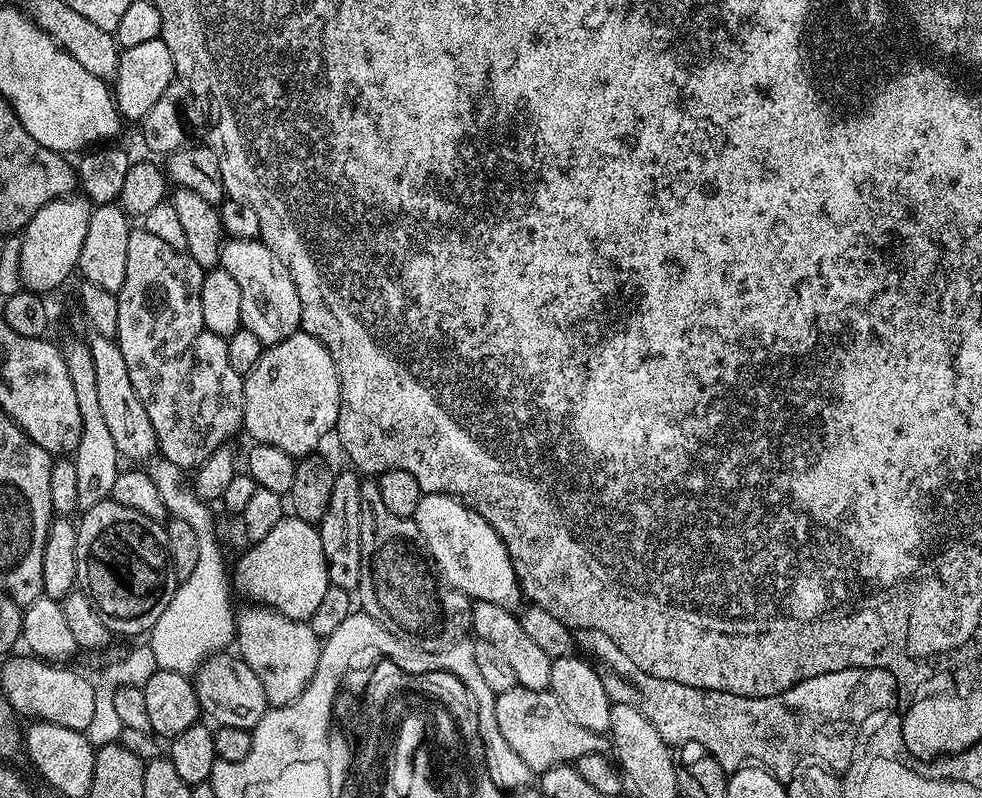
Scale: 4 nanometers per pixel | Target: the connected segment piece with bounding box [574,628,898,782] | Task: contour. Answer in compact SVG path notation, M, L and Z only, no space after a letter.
M577 628L574 632L574 644L591 663L596 666L596 673L602 678L602 686L606 686L606 694L613 704L634 706L650 723L657 728L658 734L669 746L679 746L686 742L702 742L714 758L731 774L745 767L746 762L755 762L759 767L767 768L777 780L787 782L793 779L802 760L812 756L820 757L820 767L827 772L843 774L851 766L858 752L856 739L864 728L864 723L871 716L879 717L893 711L896 704L896 684L898 678L893 672L884 668L847 668L834 670L830 674L818 674L818 678L806 678L798 682L790 690L779 692L773 696L735 696L729 692L715 692L694 686L682 686L682 682L670 682L666 678L654 678L654 674L646 674L618 650L618 645L602 630L593 628Z

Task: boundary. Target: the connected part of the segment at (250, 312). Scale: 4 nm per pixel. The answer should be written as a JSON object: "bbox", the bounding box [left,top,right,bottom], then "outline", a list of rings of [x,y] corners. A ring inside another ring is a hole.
{"bbox":[219,238,302,346],"outline":[[[259,238],[250,240],[225,239],[219,249],[219,267],[224,268],[234,278],[234,282],[238,282],[242,294],[243,327],[248,328],[250,334],[258,334],[258,338],[265,346],[282,342],[294,333],[301,331],[302,306],[298,298],[298,290],[290,278],[290,270],[280,261],[280,256],[274,254],[274,250],[270,250],[264,245],[263,240]]]}

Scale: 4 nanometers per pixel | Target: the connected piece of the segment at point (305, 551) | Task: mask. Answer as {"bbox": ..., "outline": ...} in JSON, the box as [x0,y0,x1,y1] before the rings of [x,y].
{"bbox":[234,514,328,621],"outline":[[[294,514],[285,515],[283,520],[266,534],[266,538],[255,541],[244,552],[244,557],[237,562],[236,568],[240,573],[234,580],[240,583],[240,588],[248,592],[249,601],[265,608],[275,608],[286,618],[291,620],[311,621],[314,610],[318,610],[328,589],[328,571],[326,570],[326,554],[322,554],[322,538],[320,529],[315,524],[307,524]]]}

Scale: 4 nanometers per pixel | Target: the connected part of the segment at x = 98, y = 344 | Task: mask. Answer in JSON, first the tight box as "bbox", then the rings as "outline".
{"bbox":[86,331,158,461],"outline":[[[89,331],[87,335],[86,343],[90,350],[90,358],[94,358],[94,382],[98,382],[98,402],[102,405],[102,418],[106,418],[106,426],[110,430],[110,435],[114,437],[114,446],[125,461],[151,461],[158,452],[154,426],[150,426],[146,406],[142,406],[142,398],[138,398],[130,382],[122,350],[116,345],[113,337],[103,336],[94,331]]]}

